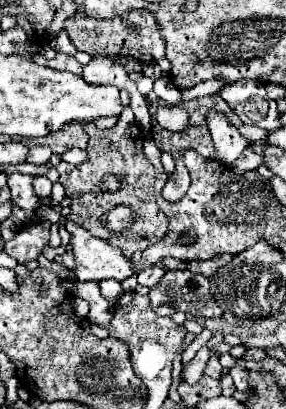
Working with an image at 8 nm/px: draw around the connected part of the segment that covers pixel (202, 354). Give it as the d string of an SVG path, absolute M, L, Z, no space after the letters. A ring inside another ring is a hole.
M201 348L197 352L197 356L191 362L185 364L185 368L183 368L183 382L195 384L203 376L203 370L205 370L205 364L209 360L209 354L211 354L209 348Z

